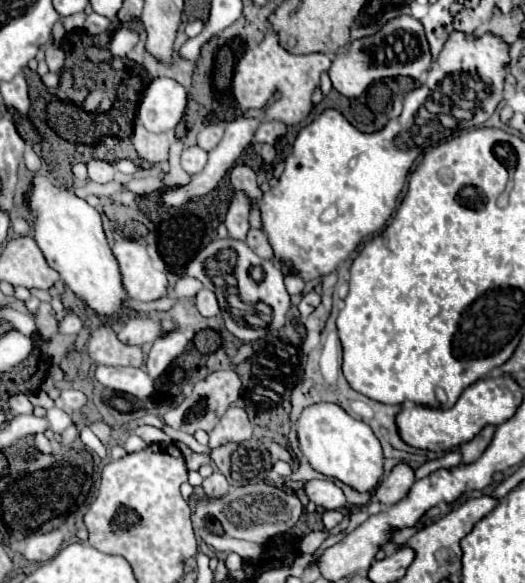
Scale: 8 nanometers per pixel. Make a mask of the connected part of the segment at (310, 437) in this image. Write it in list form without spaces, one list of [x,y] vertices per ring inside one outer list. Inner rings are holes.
[[[313,404],[305,408],[295,424],[301,452],[309,464],[357,492],[373,492],[383,476],[383,450],[373,430],[357,418],[351,418],[337,404]]]

